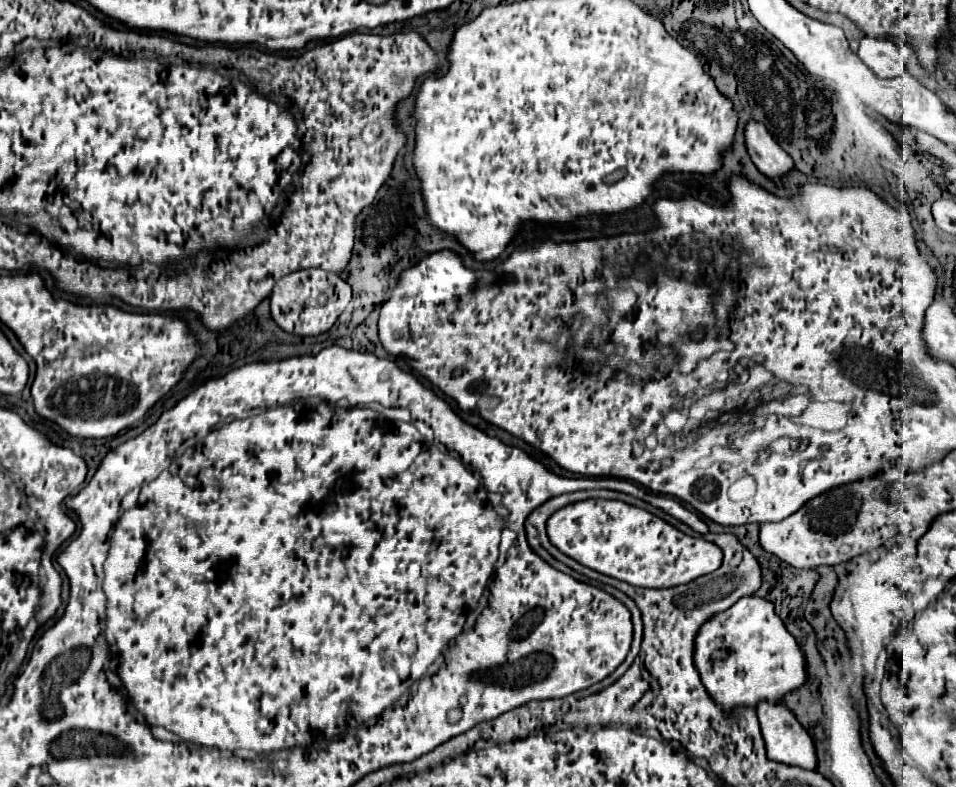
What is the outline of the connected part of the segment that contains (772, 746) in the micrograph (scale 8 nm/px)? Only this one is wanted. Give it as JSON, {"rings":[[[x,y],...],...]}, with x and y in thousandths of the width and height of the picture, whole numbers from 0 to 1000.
{"rings":[[[794,892],[794,897],[790,902],[792,902],[792,912],[796,917],[796,933],[800,940],[802,963],[817,968],[817,971],[827,971],[827,973],[853,978],[855,963],[853,963],[850,940],[842,930],[842,925],[836,920],[832,907],[819,892]]]}

